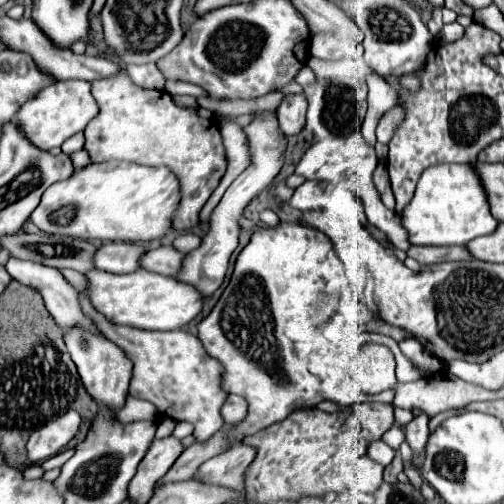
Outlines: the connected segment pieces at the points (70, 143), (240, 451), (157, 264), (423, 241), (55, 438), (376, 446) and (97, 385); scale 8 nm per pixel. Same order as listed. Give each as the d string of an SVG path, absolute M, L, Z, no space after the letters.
M75 133L73 137L69 137L63 145L61 145L61 149L63 149L63 153L75 153L75 151L79 151L83 149L83 145L85 145L85 137L83 137L83 133Z
M241 441L233 445L229 451L223 451L221 455L205 461L197 471L197 479L203 483L217 483L223 487L245 491L243 475L255 459L255 455L257 451L253 451L253 447Z
M171 245L167 247L157 247L157 249L151 249L147 251L143 257L141 257L141 269L145 271L151 271L151 273L159 273L159 275L177 275L179 269L181 269L181 261L183 261L183 253L175 251Z
M435 165L421 173L413 199L407 203L405 211L401 211L401 225L407 231L411 245L465 245L479 235L495 231L499 221L489 213L485 191L471 165Z
M67 411L65 415L49 421L31 433L27 443L27 453L31 463L43 463L45 459L57 455L77 433L81 417L77 411Z
M377 439L373 443L369 443L367 447L367 457L373 459L375 463L381 463L381 465L389 465L395 457L395 449L391 449L387 443L383 443L383 439Z
M69 329L65 335L65 343L69 349L69 355L73 359L73 363L77 365L77 373L81 375L83 387L89 393L89 397L93 401L97 401L97 405L109 407L109 409L119 409L125 405L125 397L127 397L127 387L131 381L131 361L127 359L127 355L109 339L101 337L101 335L93 335L89 331L79 331L79 329Z

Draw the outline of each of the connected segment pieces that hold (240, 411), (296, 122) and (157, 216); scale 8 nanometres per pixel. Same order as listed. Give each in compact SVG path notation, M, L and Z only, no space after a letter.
M227 395L225 405L221 407L221 415L225 423L239 423L247 415L247 403L239 395Z
M291 95L277 107L281 131L287 135L299 135L305 127L307 99L303 95Z
M105 161L91 163L85 169L75 171L69 179L51 185L43 193L43 199L33 211L31 221L43 233L79 237L85 241L155 241L163 239L173 229L173 215L179 207L179 201L179 181L173 171L169 171L169 167L147 167L129 161Z

